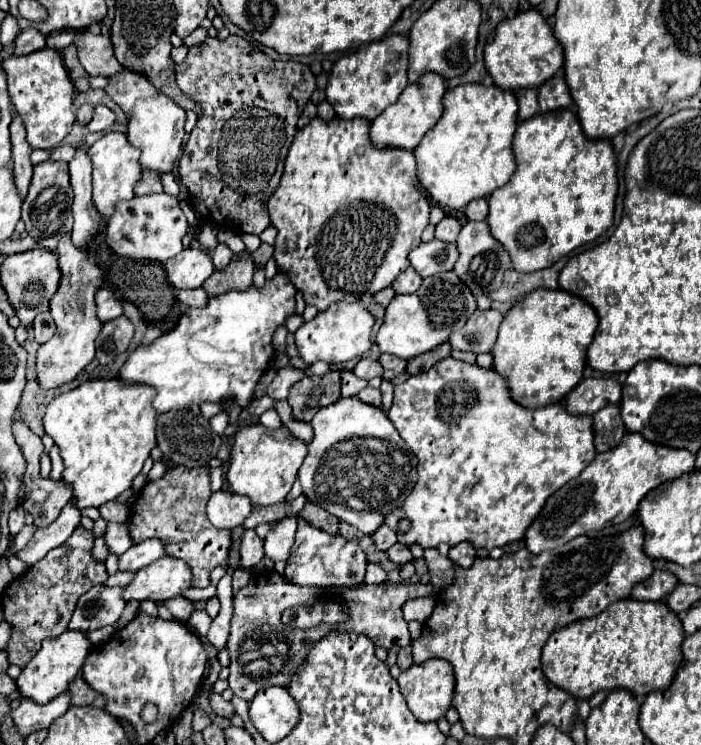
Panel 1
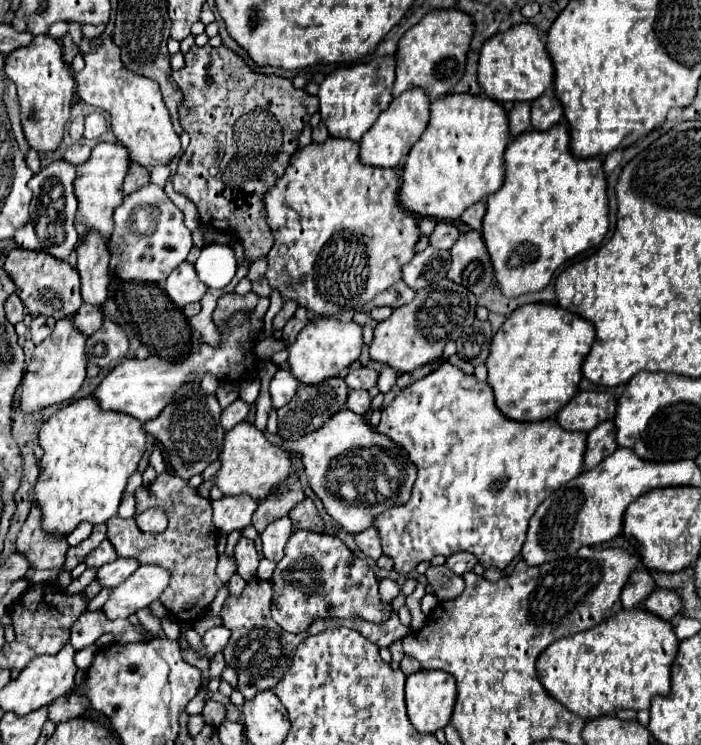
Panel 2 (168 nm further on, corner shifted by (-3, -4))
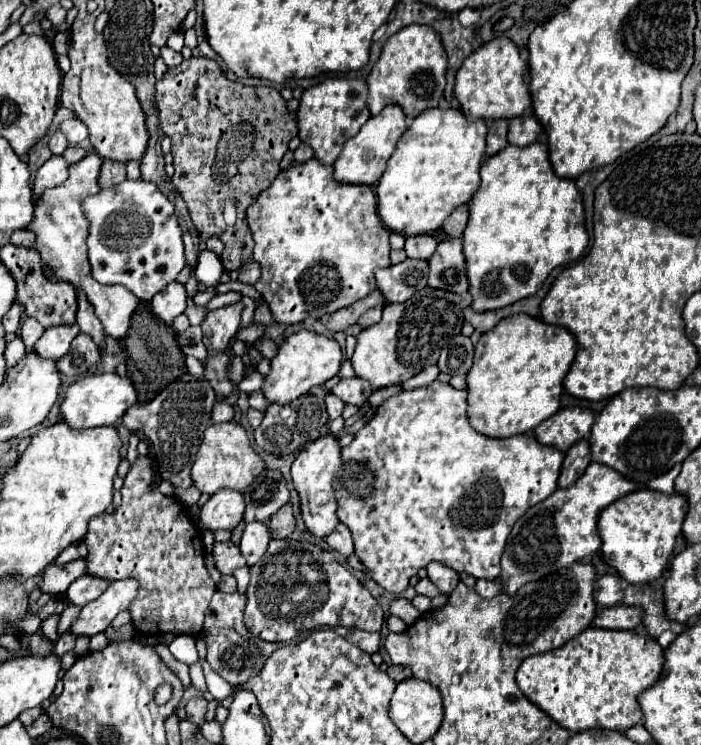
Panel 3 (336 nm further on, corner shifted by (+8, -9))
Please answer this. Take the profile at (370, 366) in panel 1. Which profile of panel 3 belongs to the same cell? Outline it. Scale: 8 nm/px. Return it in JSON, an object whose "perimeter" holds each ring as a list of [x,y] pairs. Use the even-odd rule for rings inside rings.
{"perimeter":[[[343,378],[333,390],[335,396],[339,396],[345,404],[355,404],[361,406],[369,396],[371,396],[371,386],[363,378]]]}

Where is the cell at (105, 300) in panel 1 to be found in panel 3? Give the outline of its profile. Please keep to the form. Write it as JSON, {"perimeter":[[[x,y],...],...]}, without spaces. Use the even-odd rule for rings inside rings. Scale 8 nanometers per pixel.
{"perimeter":[[[55,326],[55,328],[47,328],[43,332],[43,336],[37,340],[37,346],[33,348],[41,358],[51,358],[51,360],[59,360],[67,350],[71,340],[79,334],[79,326]]]}

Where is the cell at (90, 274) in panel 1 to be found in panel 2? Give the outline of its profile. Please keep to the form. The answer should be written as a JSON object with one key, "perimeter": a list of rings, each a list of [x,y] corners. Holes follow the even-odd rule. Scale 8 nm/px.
{"perimeter":[[[72,317],[60,319],[50,339],[44,339],[40,345],[36,345],[30,363],[26,365],[26,373],[20,385],[20,395],[16,397],[16,405],[20,405],[20,409],[30,415],[50,405],[58,405],[72,399],[74,393],[80,389],[82,381],[86,379],[84,345],[86,345],[86,337],[80,337],[80,333],[72,329]]]}

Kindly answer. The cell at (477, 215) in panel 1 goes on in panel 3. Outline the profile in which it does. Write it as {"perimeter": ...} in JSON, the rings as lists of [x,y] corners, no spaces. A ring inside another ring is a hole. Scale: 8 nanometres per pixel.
{"perimeter":[[[463,204],[463,206],[459,206],[457,210],[453,210],[453,214],[443,222],[443,230],[445,230],[451,238],[463,236],[463,230],[465,230],[465,226],[467,226],[467,218],[469,218],[469,206]]]}

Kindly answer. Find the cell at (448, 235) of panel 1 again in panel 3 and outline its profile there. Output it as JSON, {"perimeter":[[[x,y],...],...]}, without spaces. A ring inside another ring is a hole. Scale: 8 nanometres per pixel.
{"perimeter":[[[421,234],[421,236],[407,236],[405,240],[405,252],[409,258],[423,258],[423,260],[429,260],[433,250],[437,248],[437,240],[429,234]]]}

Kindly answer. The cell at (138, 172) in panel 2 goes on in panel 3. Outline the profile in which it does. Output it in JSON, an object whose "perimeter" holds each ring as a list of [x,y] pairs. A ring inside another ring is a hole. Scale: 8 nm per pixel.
{"perimeter":[[[105,160],[103,162],[101,176],[99,176],[101,188],[117,186],[117,184],[121,184],[125,180],[127,180],[127,174],[125,174],[125,164],[123,162],[113,162],[113,160]]]}

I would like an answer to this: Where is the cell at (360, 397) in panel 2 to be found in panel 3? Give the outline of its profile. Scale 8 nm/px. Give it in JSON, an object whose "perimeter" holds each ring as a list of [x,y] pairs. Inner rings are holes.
{"perimeter":[[[329,394],[327,400],[325,400],[325,406],[327,406],[327,414],[329,414],[329,420],[335,420],[341,416],[345,404],[341,402],[341,398],[337,398],[335,394]]]}

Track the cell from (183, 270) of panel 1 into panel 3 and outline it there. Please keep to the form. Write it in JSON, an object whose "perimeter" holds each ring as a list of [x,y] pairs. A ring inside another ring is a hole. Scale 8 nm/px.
{"perimeter":[[[171,282],[165,290],[157,292],[151,298],[151,310],[157,314],[165,324],[171,324],[175,316],[185,312],[187,308],[187,292],[181,282]]]}

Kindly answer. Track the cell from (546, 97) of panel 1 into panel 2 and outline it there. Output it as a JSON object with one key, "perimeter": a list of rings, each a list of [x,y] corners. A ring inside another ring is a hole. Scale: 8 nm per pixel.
{"perimeter":[[[544,93],[536,101],[532,101],[530,113],[532,113],[532,127],[536,131],[550,129],[552,125],[560,123],[562,115],[564,115],[560,101],[556,101],[552,93]]]}

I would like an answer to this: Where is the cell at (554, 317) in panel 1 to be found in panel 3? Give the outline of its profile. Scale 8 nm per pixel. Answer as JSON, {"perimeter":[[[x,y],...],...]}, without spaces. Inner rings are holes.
{"perimeter":[[[529,314],[503,318],[475,346],[473,368],[467,374],[469,422],[491,438],[533,432],[561,406],[563,378],[577,352],[577,340],[563,326],[553,326]]]}

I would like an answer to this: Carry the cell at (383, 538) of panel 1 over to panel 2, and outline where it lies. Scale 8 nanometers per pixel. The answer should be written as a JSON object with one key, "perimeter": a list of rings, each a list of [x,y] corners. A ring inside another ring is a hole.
{"perimeter":[[[368,527],[368,529],[360,531],[360,533],[356,533],[356,535],[354,535],[354,541],[356,541],[358,549],[360,549],[364,555],[368,555],[370,559],[378,559],[378,557],[382,555],[380,537],[378,537],[378,533],[376,533],[374,527]]]}

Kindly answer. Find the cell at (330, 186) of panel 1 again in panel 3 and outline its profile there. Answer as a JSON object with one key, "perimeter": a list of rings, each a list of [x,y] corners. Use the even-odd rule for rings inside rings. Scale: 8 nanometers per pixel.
{"perimeter":[[[317,158],[309,162],[293,162],[273,184],[263,190],[247,210],[255,250],[253,258],[261,264],[261,278],[255,290],[267,302],[273,318],[281,324],[303,322],[305,318],[327,318],[337,310],[363,300],[375,290],[375,270],[391,266],[389,230],[377,214],[377,198],[367,184],[343,184],[333,178],[333,166],[321,166]]]}

